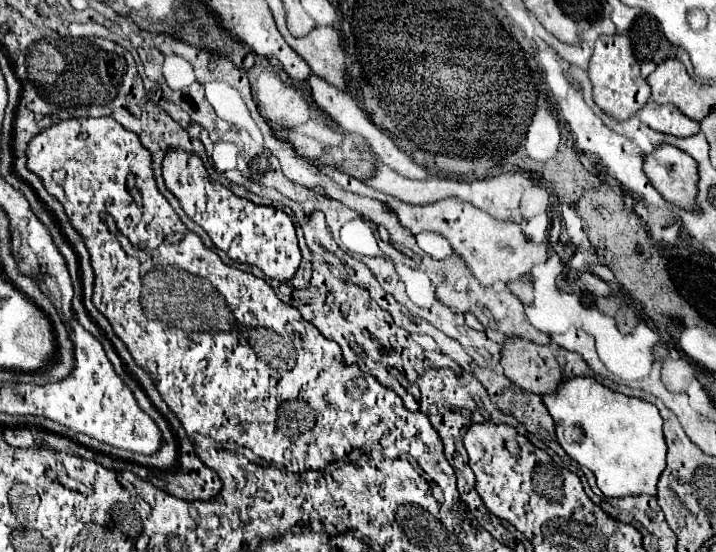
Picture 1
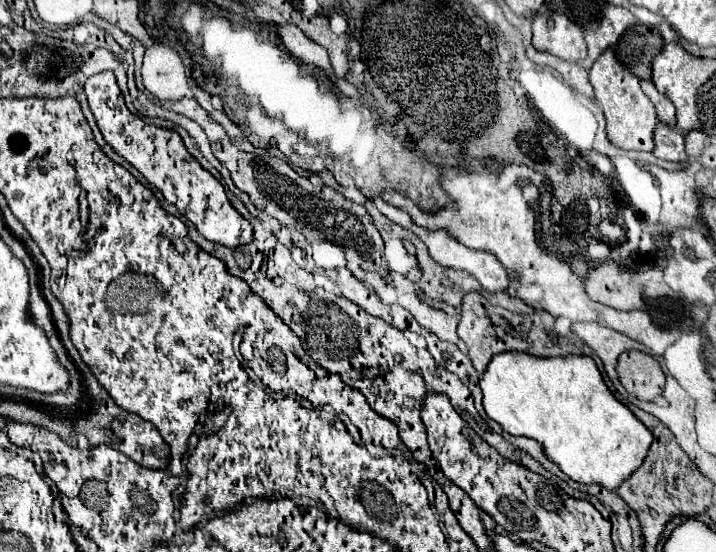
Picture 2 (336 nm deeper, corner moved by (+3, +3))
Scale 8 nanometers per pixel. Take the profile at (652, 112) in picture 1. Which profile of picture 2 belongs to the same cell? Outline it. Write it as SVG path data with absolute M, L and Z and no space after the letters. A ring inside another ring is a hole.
M659 122L653 134L653 154L657 158L669 160L669 162L685 162L687 160L687 152L685 152L685 142L683 142L683 134L677 132L675 128Z

